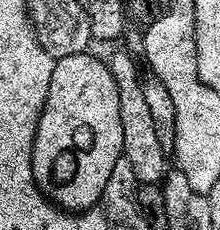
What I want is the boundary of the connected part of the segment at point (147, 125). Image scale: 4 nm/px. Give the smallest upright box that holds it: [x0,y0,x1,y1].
[108,48,168,183]

